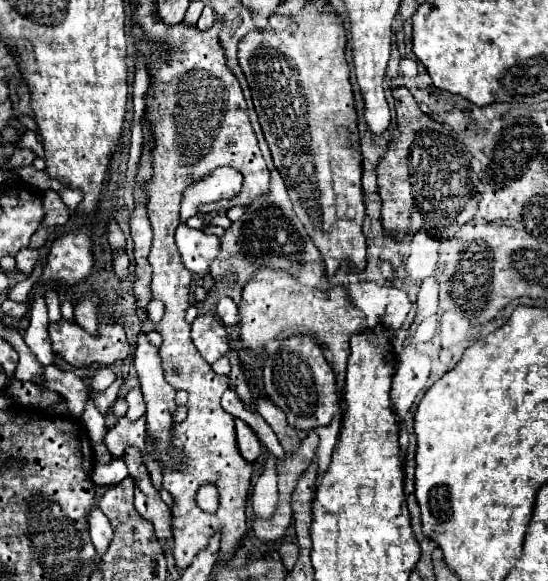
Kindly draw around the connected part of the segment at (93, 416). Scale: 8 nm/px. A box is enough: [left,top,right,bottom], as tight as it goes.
[83,399,105,444]

